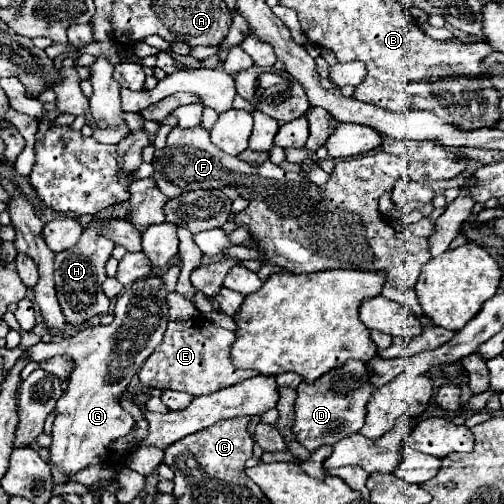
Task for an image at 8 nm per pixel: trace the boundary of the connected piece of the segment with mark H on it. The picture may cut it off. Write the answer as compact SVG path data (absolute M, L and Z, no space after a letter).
M127 202L115 204L111 208L101 210L99 214L93 214L91 222L83 228L83 234L79 238L79 244L75 248L63 250L55 254L55 290L59 298L59 306L71 324L83 324L87 318L97 316L97 314L107 314L109 312L109 298L103 294L101 284L107 278L105 276L105 264L111 258L111 252L115 248L115 242L107 236L101 236L101 222L107 220L127 220Z

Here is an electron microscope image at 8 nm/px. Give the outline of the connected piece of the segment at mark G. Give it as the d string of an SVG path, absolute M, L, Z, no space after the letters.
M147 276L137 280L135 284L127 286L125 292L117 298L115 304L115 320L107 326L89 326L81 332L77 332L75 336L67 336L63 340L57 342L39 342L31 348L27 348L23 352L23 356L29 362L41 362L54 357L58 354L66 354L69 358L73 358L77 362L77 368L73 370L73 374L69 376L67 382L67 390L65 394L57 400L55 406L55 422L53 422L53 444L49 450L49 464L61 468L61 472L65 474L67 482L69 476L91 466L91 464L99 464L107 458L109 454L109 446L111 442L127 436L133 428L133 416L129 412L125 412L119 404L117 404L117 396L123 394L131 382L131 378L141 370L143 362L149 358L149 354L161 344L165 328L167 328L167 304L165 304L165 284L159 276Z

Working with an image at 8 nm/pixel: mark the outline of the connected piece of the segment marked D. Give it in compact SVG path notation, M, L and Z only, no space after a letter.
M349 360L345 366L331 370L329 374L317 378L313 384L301 382L297 388L295 400L295 420L293 420L293 434L307 452L315 452L321 446L333 446L335 442L355 434L365 424L365 406L373 394L373 386L369 384L369 370L365 362Z

